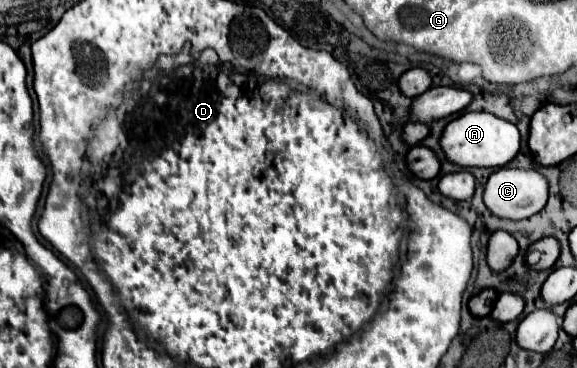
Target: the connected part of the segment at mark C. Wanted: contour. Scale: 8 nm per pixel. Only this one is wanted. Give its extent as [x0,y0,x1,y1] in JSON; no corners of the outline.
[483,168,547,220]

